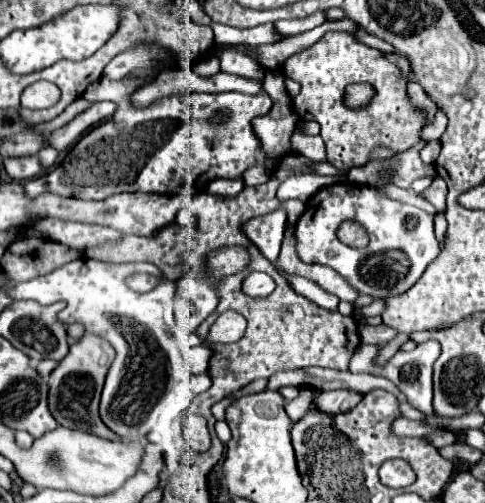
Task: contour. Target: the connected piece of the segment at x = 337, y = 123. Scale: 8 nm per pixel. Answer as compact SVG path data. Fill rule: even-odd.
M325 33L309 49L291 55L283 65L283 73L301 83L297 103L293 99L293 109L299 119L313 119L321 125L327 161L331 165L349 171L369 163L375 147L387 147L399 153L419 143L425 115L405 95L405 83L411 79L411 67L405 57L365 47L351 33ZM353 83L369 83L375 89L367 107L351 109L345 105L345 89Z

